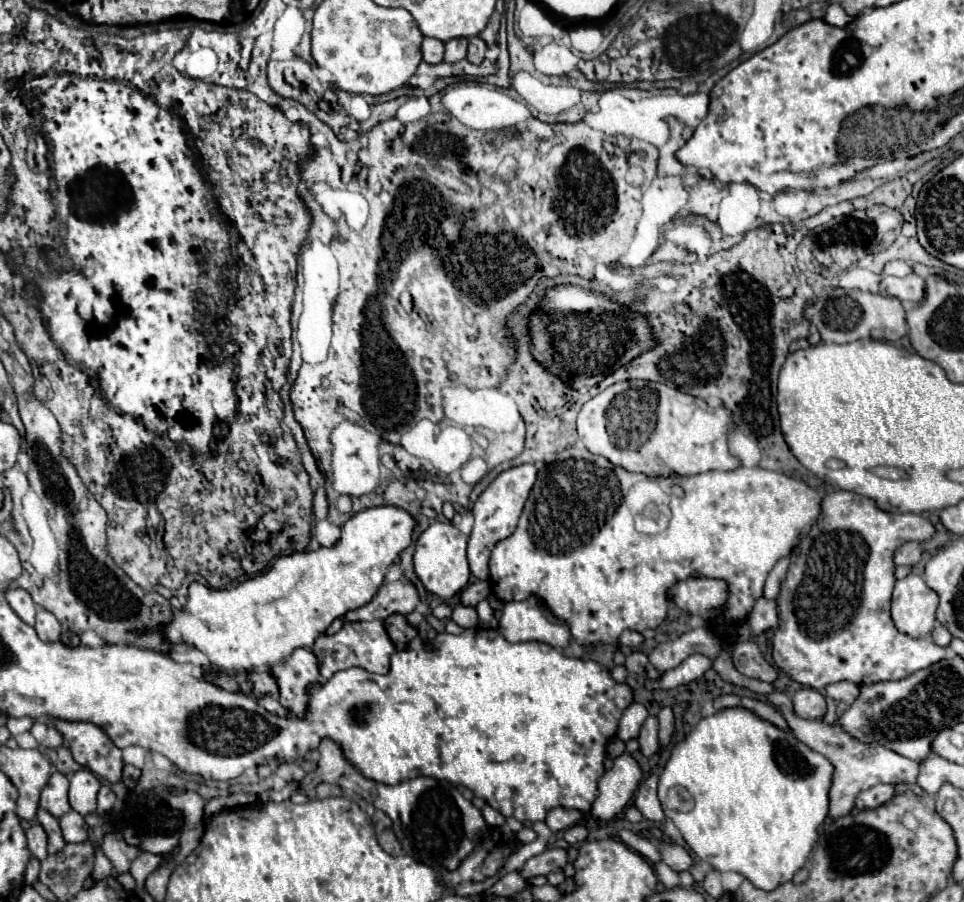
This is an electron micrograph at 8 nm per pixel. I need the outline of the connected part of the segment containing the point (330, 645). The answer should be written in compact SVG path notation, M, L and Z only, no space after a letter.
M372 620L372 622L346 622L342 630L334 636L322 636L316 640L316 644L310 648L320 666L320 676L328 680L334 672L346 670L346 668L364 668L374 674L388 674L390 670L390 656L396 652L382 620Z

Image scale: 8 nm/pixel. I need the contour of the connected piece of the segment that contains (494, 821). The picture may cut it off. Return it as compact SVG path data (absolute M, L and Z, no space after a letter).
M484 806L482 808L482 816L484 816L484 820L488 822L488 826L492 826L492 828L500 828L500 826L504 826L504 816L498 812L498 810L492 810L490 806Z

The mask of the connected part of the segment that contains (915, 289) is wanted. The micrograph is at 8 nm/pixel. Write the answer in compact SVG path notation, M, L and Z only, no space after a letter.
M908 274L904 278L882 276L880 294L900 298L900 302L904 304L914 304L914 302L920 302L924 296L924 280L918 274Z

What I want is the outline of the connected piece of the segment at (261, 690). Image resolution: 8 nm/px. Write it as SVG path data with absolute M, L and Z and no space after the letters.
M252 670L252 672L244 672L244 678L252 684L250 694L254 698L262 698L262 696L274 696L278 698L278 682L272 676L270 670Z

